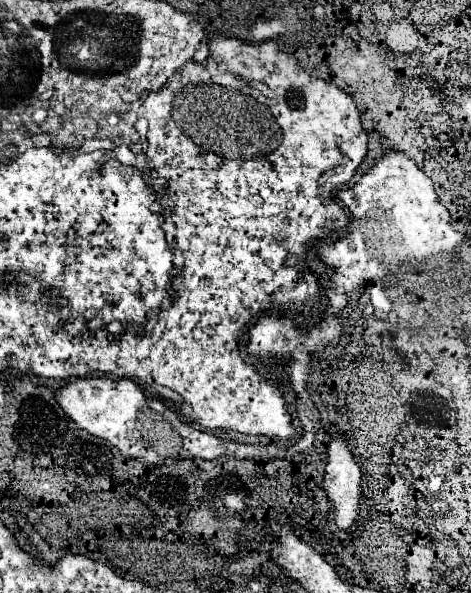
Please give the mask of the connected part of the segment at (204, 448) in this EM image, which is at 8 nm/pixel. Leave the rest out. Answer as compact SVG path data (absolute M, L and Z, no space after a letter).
M80 377L64 387L60 387L54 393L56 401L60 403L60 407L64 409L64 413L68 413L72 419L76 419L76 423L86 429L88 433L96 435L96 437L104 437L106 441L110 441L114 447L118 447L124 455L134 457L144 461L146 465L164 465L168 463L168 459L164 459L160 453L180 453L180 459L184 457L202 457L202 459L216 459L220 455L230 455L230 457L238 458L258 458L271 457L275 459L283 459L286 453L272 453L272 447L256 447L256 445L246 445L246 443L234 443L234 441L226 441L222 437L216 437L212 433L202 433L198 429L194 429L188 423L182 423L180 417L168 409L160 399L150 399L140 385L136 385L132 379L110 379L110 377Z

